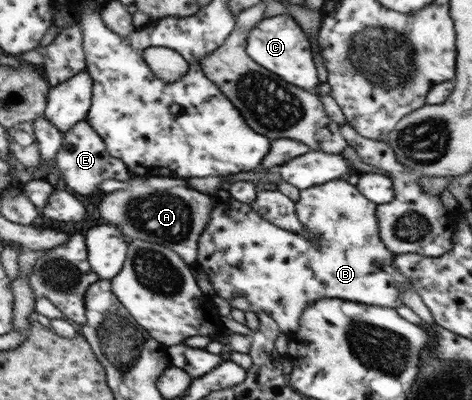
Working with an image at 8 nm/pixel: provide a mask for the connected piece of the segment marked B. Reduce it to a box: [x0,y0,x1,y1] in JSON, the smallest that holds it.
[194,178,413,335]

